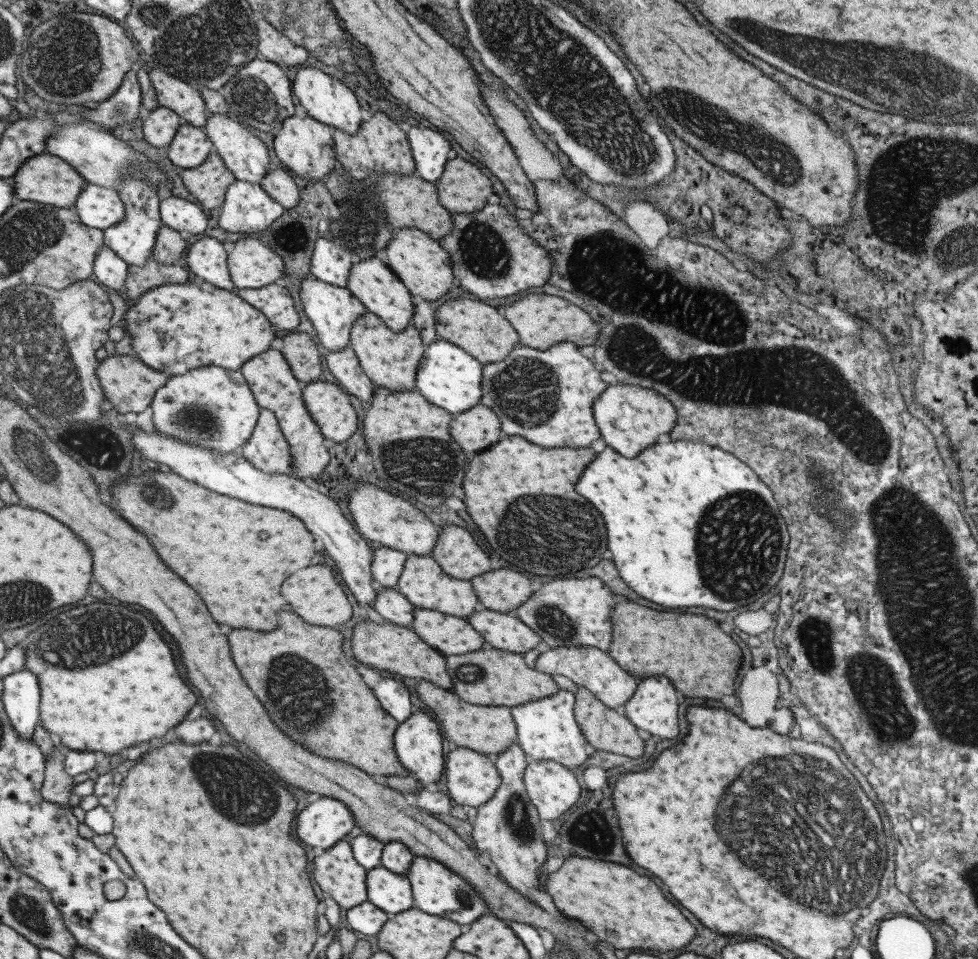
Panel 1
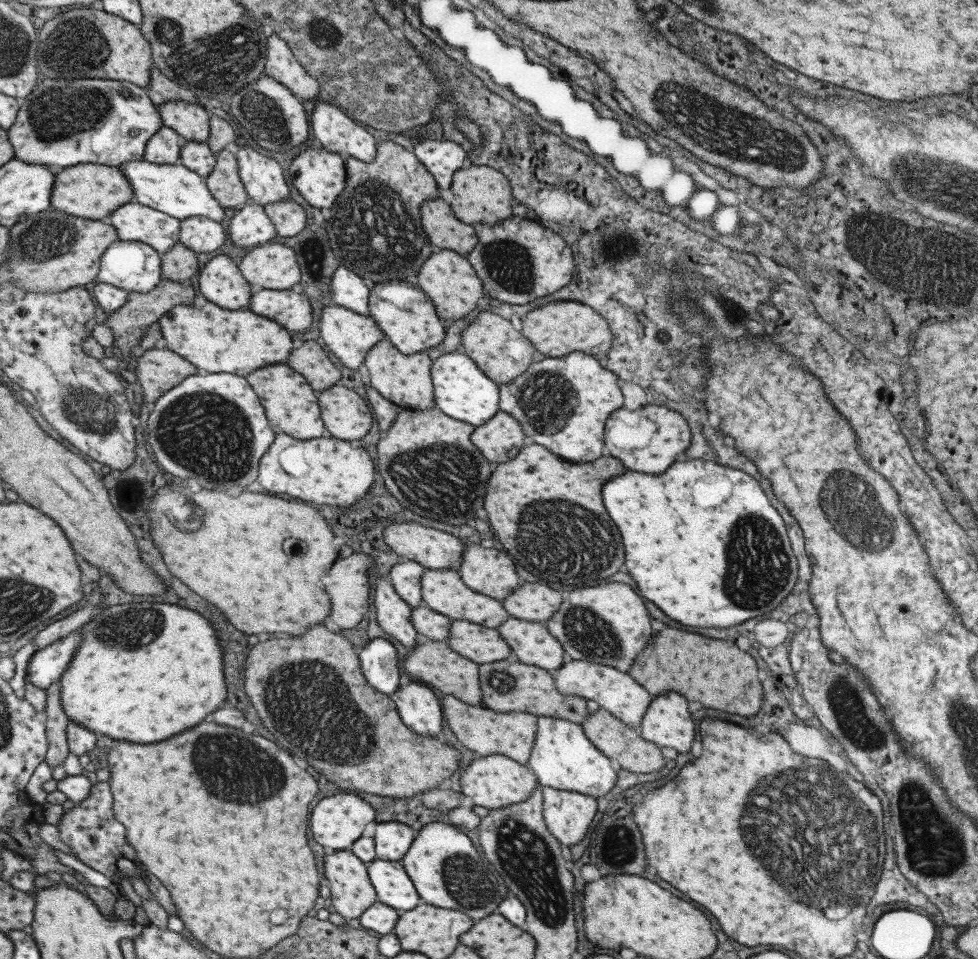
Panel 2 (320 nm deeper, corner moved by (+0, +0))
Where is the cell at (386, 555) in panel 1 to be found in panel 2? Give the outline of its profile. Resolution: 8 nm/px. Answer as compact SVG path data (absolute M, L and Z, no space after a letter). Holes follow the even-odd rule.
M404 559L399 560L389 571L387 578L398 598L411 608L423 606L420 580L424 571L425 568L417 562Z

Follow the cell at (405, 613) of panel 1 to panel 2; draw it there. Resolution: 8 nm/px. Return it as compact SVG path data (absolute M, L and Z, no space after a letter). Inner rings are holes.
M425 606L411 608L409 622L415 632L424 639L445 642L449 635L451 620L441 614L436 614Z

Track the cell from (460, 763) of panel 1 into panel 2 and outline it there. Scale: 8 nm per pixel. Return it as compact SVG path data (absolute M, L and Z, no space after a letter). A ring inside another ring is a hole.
M490 754L489 756L475 756L469 766L463 770L459 784L461 794L469 796L475 806L499 809L529 798L536 789L538 780L527 765L519 764L500 754Z

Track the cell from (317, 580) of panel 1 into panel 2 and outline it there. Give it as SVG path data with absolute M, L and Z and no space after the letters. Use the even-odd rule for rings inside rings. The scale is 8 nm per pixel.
M351 554L343 560L337 560L329 572L325 572L321 576L321 584L325 586L325 592L329 594L329 602L331 602L331 622L337 624L339 628L353 628L358 621L366 616L369 608L369 566L371 566L371 556L367 554Z

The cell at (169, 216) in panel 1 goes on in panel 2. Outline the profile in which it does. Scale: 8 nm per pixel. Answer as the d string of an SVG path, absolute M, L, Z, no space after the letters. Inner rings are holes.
M190 216L180 221L178 241L193 252L211 252L223 244L225 232L220 223Z

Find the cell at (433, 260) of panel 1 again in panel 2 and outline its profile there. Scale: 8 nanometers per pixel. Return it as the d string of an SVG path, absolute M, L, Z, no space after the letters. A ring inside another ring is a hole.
M439 248L439 252L433 252L425 266L421 266L416 274L417 286L429 297L433 303L436 315L443 320L457 320L463 318L466 314L472 314L475 304L484 294L484 288L481 280L465 260L452 250Z

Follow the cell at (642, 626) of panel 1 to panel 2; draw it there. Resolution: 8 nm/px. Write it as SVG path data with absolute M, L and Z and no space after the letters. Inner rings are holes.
M665 628L655 634L653 642L641 650L629 668L627 673L650 695L657 696L663 690L673 690L683 694L687 702L701 702L705 708L715 708L745 718L759 712L763 698L761 684L757 680L757 666L749 654L737 650L731 642L711 640L673 628Z

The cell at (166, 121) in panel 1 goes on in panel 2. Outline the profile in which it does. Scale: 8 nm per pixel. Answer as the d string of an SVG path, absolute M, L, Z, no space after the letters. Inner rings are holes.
M161 126L145 144L142 159L157 165L178 163L181 143L182 139L175 131Z

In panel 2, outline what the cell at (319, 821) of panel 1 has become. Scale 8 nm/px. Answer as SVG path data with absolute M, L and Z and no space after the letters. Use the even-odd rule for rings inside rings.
M337 794L323 798L315 804L315 808L309 814L309 830L313 832L313 838L317 844L333 850L343 850L349 848L363 832L363 828L374 822L375 812L367 801L353 796L353 794Z

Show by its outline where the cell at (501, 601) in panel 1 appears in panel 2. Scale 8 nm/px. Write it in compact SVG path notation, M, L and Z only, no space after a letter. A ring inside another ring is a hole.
M521 582L501 604L509 617L543 623L559 609L561 594L542 583Z

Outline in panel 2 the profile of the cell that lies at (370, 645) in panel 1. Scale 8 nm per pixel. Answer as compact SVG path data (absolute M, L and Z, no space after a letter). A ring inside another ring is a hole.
M420 638L416 646L408 651L406 656L402 665L405 672L413 678L417 678L423 683L427 682L443 694L454 696L469 706L482 706L477 664L453 652L444 641Z

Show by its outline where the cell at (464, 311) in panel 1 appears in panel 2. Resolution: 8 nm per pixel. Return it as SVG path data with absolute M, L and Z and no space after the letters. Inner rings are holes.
M484 310L479 312L463 330L459 350L465 353L496 385L505 384L517 378L538 358L533 345L521 336L521 332L511 328L509 320Z

